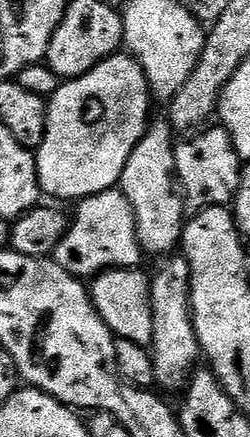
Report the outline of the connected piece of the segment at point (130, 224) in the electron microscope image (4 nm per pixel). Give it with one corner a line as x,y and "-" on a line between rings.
107,188
104,192
99,192
93,196
86,196
75,205
76,217
71,217
68,233
58,242
58,246
53,250
51,259
55,260
66,274
77,278
95,278
102,272
109,272
111,268
140,268
140,256
142,249
138,242
136,233
136,219
132,213
130,202
116,188

